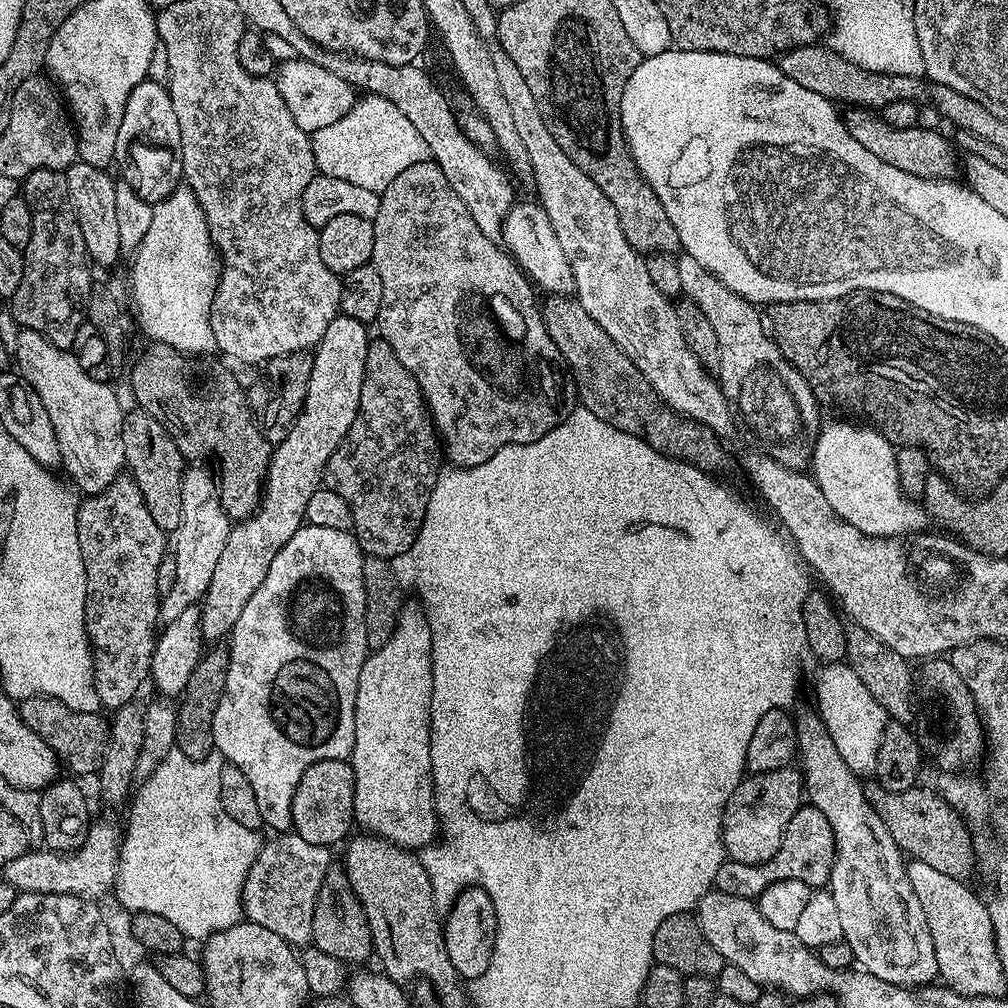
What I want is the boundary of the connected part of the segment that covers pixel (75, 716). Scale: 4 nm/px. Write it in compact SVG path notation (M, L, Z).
M31 696L19 701L20 717L30 730L34 730L54 750L56 759L60 761L65 769L68 768L73 777L88 776L99 773L102 766L104 751L108 745L108 730L110 727L103 715L95 712L75 712L70 710L58 698L49 696Z

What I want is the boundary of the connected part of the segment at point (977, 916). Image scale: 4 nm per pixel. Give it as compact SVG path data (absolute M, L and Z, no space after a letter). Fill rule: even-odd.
M912 860L908 864L910 886L922 902L930 938L934 938L934 954L938 958L939 979L952 991L963 996L1000 996L1003 993L1006 973L1002 970L994 926L990 922L987 903L979 900L963 879L942 874L926 862Z

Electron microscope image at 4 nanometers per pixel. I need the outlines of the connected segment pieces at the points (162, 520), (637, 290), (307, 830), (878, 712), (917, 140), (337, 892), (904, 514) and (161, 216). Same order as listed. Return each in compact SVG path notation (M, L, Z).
M143 410L135 411L129 411L122 422L124 462L132 481L138 490L142 490L142 498L146 498L146 510L150 510L154 522L158 522L165 534L175 534L182 522L182 478L186 461L158 417Z
M493 51L494 71L498 74L498 86L502 86L502 95L510 106L514 117L514 126L522 138L522 146L526 146L528 161L532 167L530 178L536 182L538 203L546 210L546 218L550 218L550 226L554 226L554 234L558 234L558 243L570 262L570 270L574 274L574 296L580 305L606 330L606 334L618 345L638 366L638 370L652 383L652 388L668 407L675 410L679 416L688 420L696 420L702 426L711 428L717 436L728 438L732 432L734 409L725 398L724 391L720 388L720 381L686 346L686 338L682 338L682 326L676 313L673 301L654 286L650 274L646 271L646 259L641 253L626 242L626 234L622 234L622 222L618 222L618 214L614 206L610 206L610 198L594 186L594 182L566 155L566 150L554 142L554 134L546 130L546 122L542 122L542 110L538 110L538 102L534 102L534 94L530 86L526 86L526 78L522 78L522 70L510 62L505 52Z
M323 760L314 762L298 790L294 790L291 831L314 842L314 846L331 849L332 844L347 841L354 828L354 770L348 760Z
M849 663L825 664L819 670L821 671L820 677L816 680L816 696L820 699L818 711L830 738L834 738L834 746L838 746L838 754L842 754L846 766L850 766L852 772L857 774L875 773L878 746L882 746L882 734L890 722L888 711L866 690L865 683L858 678Z
M848 106L843 109L842 119L846 130L870 154L882 158L882 162L887 162L889 166L894 166L898 170L906 170L906 174L914 174L918 178L930 178L931 180L943 180L953 175L952 171L957 171L958 156L952 153L954 144L951 139L943 136L943 131L926 130L919 126L914 128L895 128L885 122L883 115L867 108L856 108Z
M343 867L329 868L314 906L311 943L324 954L348 966L363 965L360 963L372 952L372 932L368 929L368 916L360 900L361 897L350 886Z
M836 420L833 424L825 423L816 433L815 441L810 448L810 472L816 481L816 486L822 490L822 494L826 494L826 502L830 502L830 510L834 510L838 518L854 526L863 536L904 538L908 531L919 533L921 531L919 528L924 523L929 523L930 517L919 503L913 502L905 494L898 482L896 448L878 429L856 424Z
M182 182L170 193L166 199L161 200L154 207L154 218L150 221L150 230L146 230L146 238L142 238L142 242L138 246L138 250L131 253L132 269L128 272L128 284L132 287L132 304L136 307L136 316L140 319L140 324L144 327L144 332L149 337L149 341L157 344L165 344L179 352L188 352L191 356L207 356L217 351L216 339L214 338L214 330L210 326L210 310L214 302L214 294L216 287L220 281L220 258L216 250L215 244L212 243L212 235L208 229L206 222L206 214L202 210L202 206L198 202L198 198L194 194L194 190L187 182Z

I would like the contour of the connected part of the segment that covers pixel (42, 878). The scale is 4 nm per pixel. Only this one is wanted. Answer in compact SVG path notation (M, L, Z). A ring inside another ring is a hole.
M93 819L88 825L88 833L82 842L72 852L50 852L47 850L29 850L23 856L14 858L2 870L3 879L11 888L21 892L49 892L50 894L70 894L71 896L82 896L85 898L100 898L113 891L116 887L116 871L120 861L120 842L122 839L121 825L116 825L112 820Z

